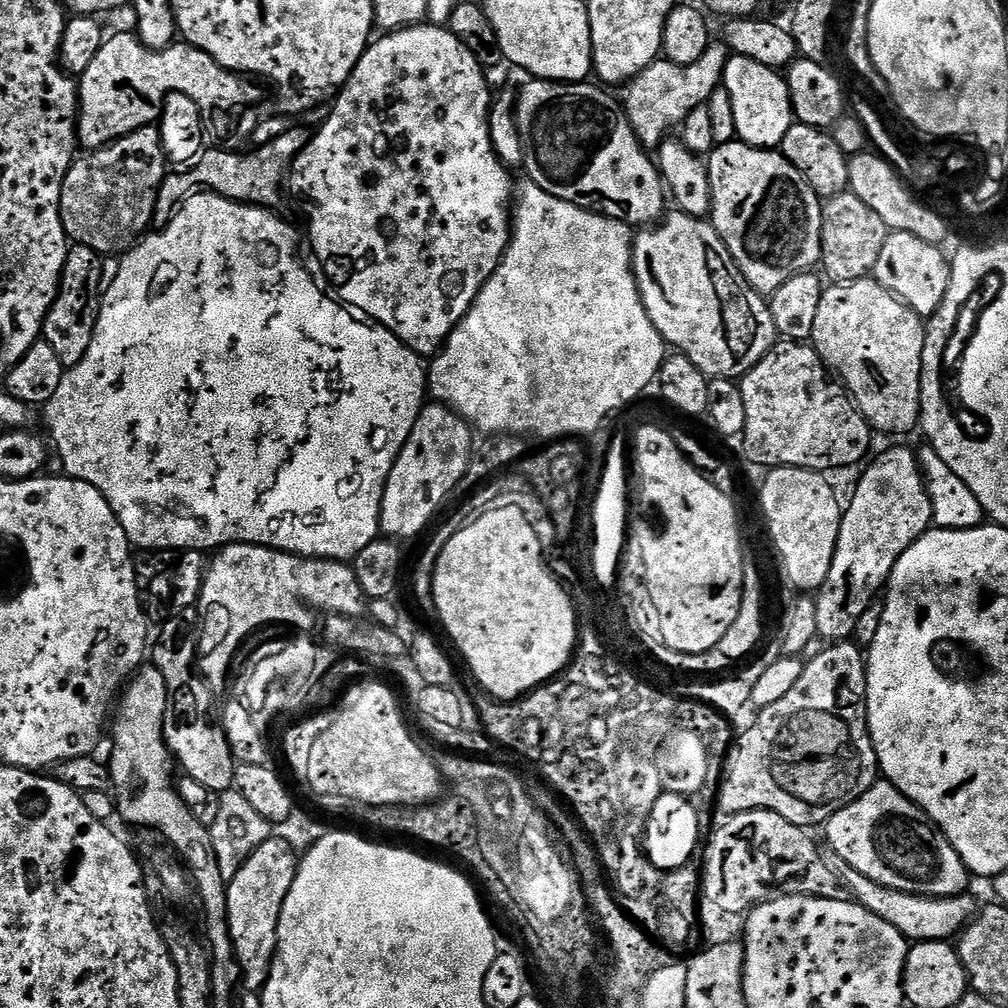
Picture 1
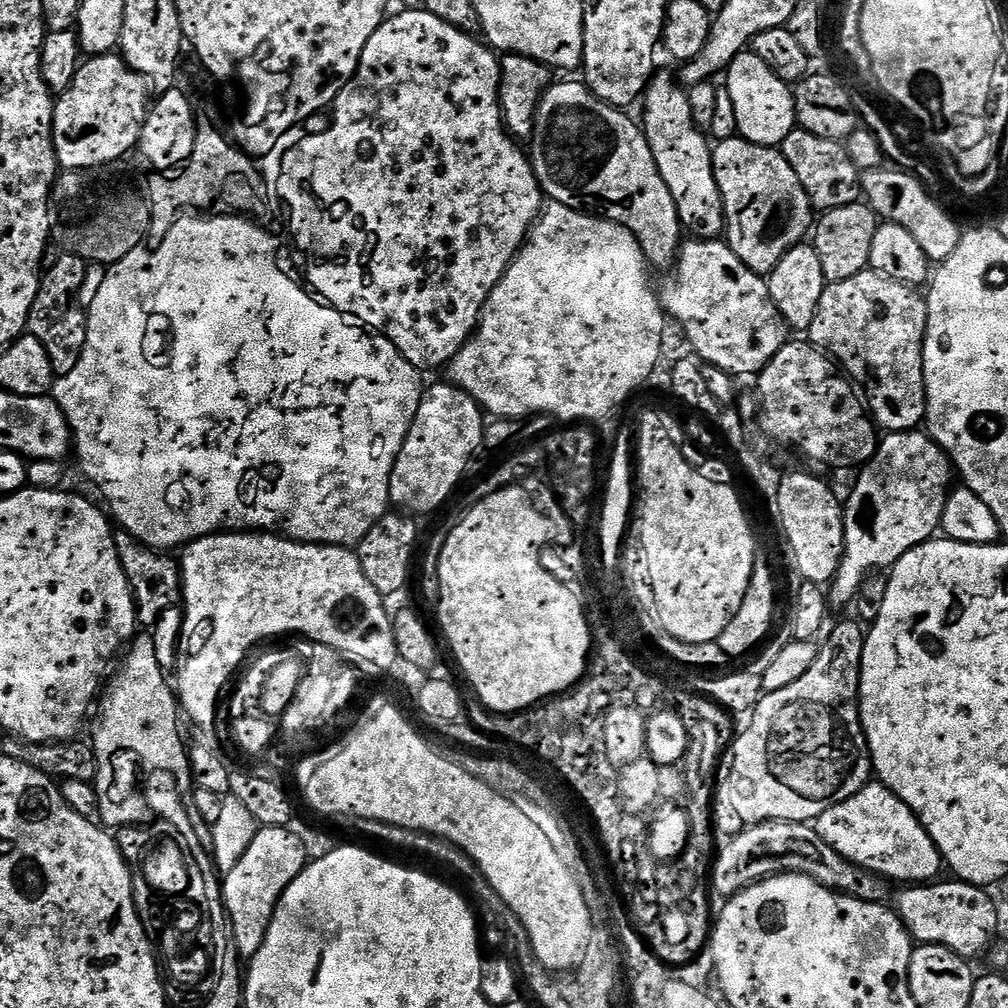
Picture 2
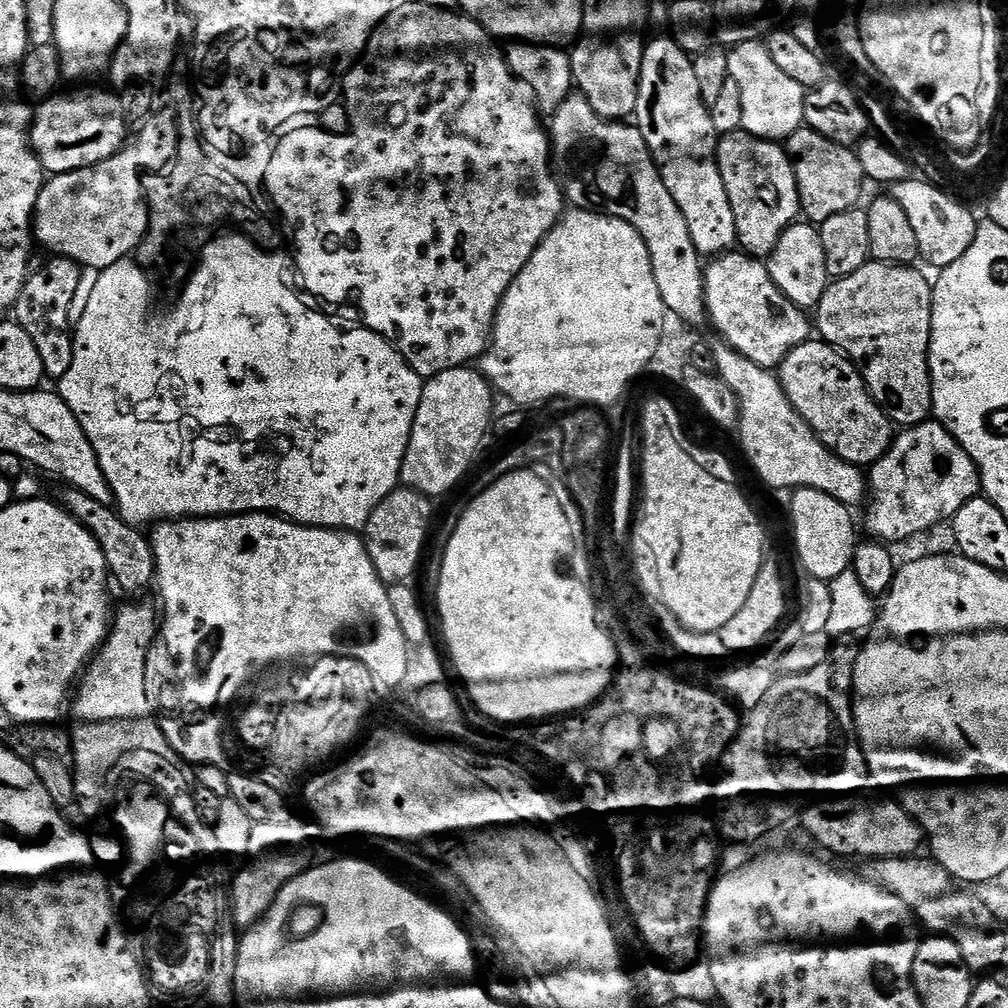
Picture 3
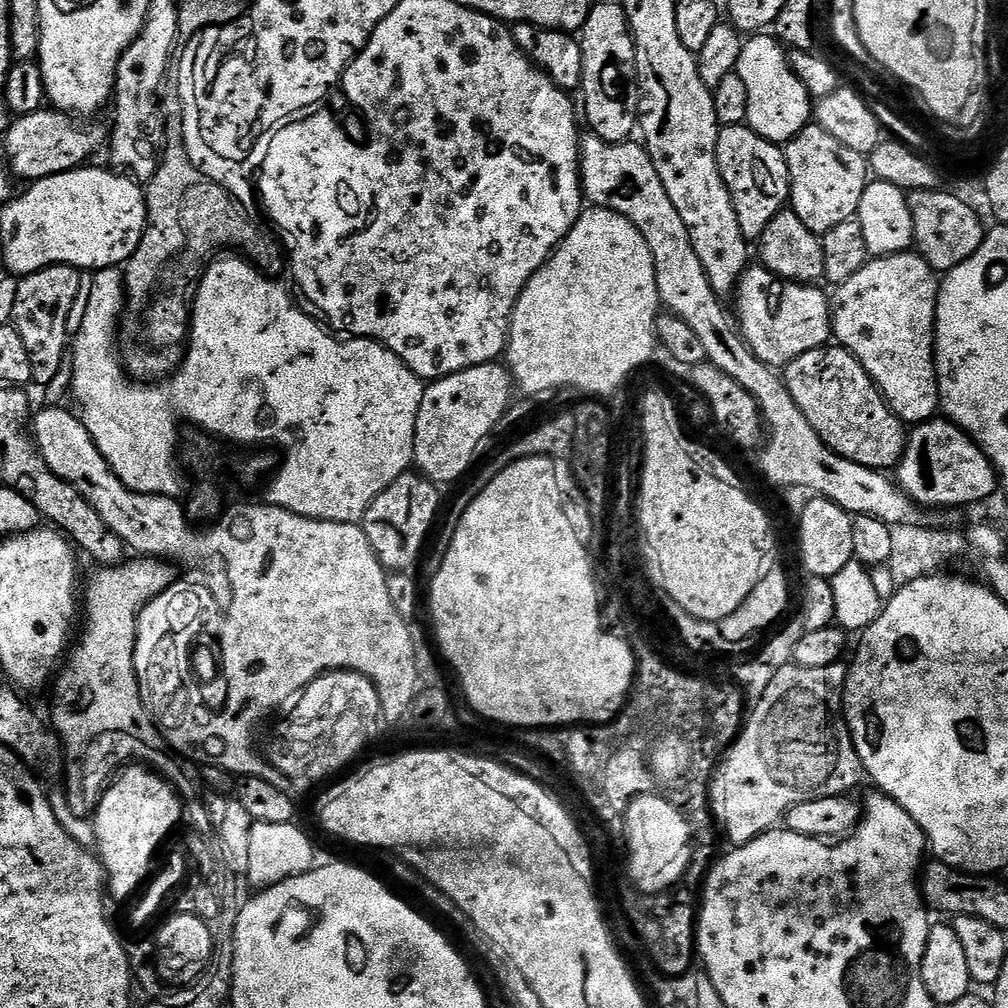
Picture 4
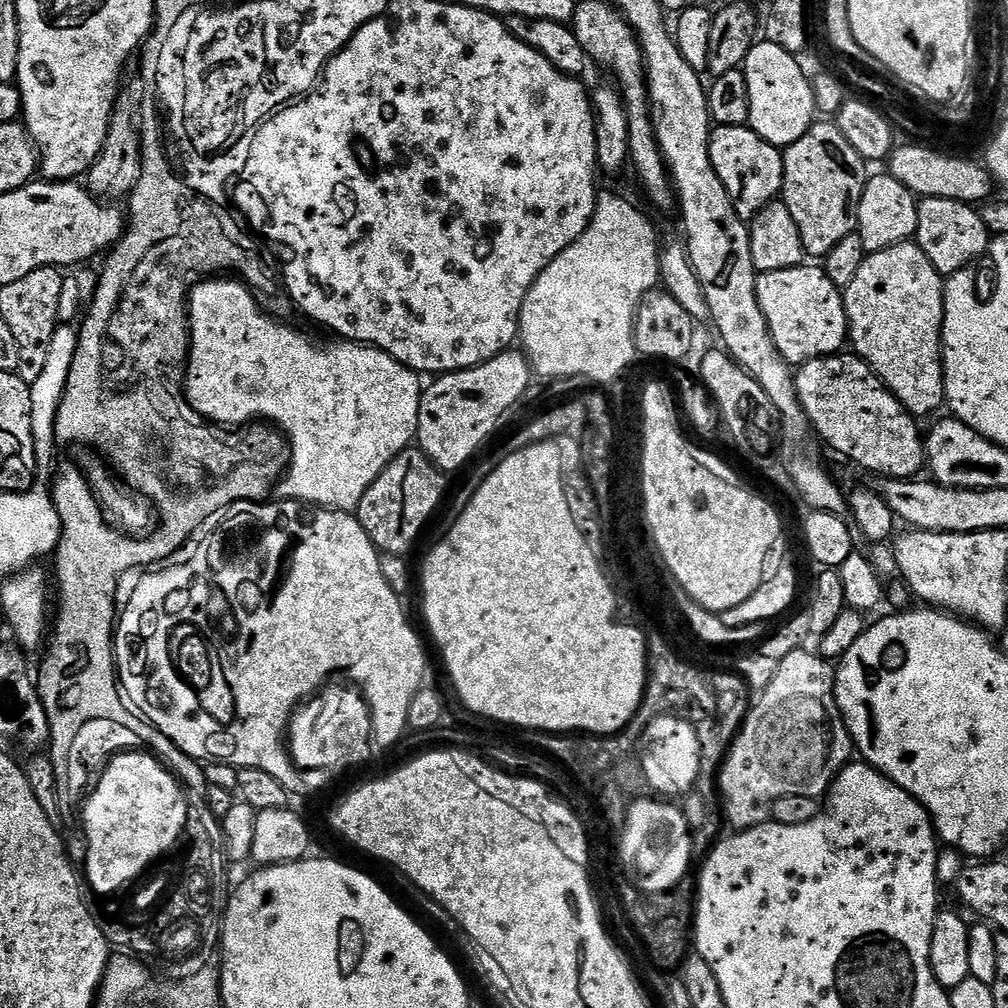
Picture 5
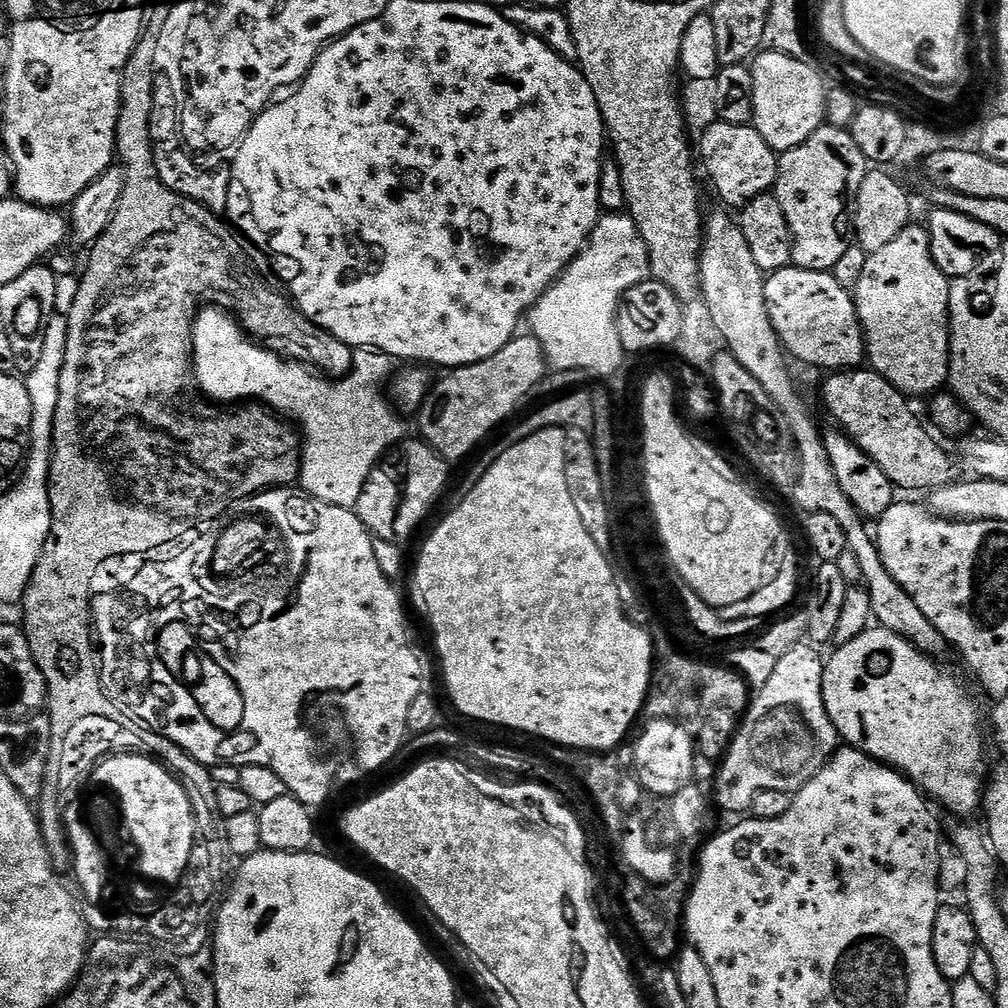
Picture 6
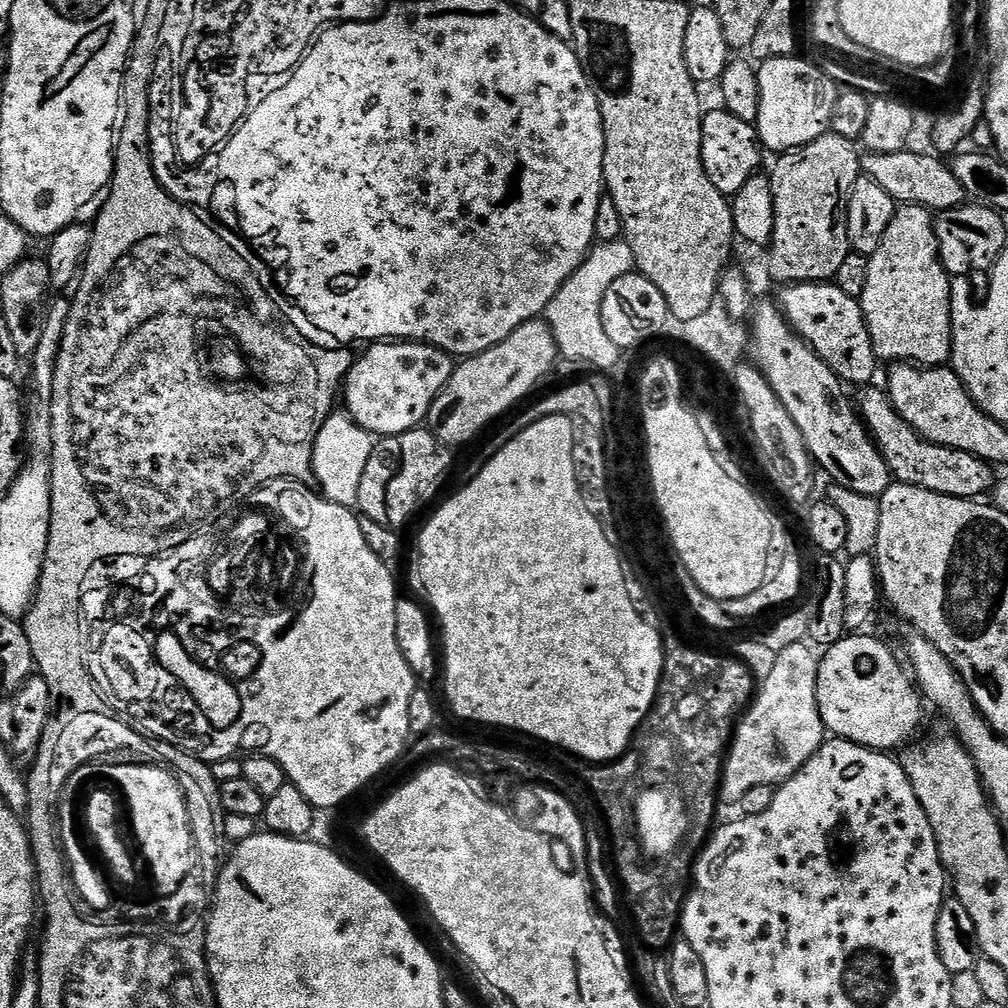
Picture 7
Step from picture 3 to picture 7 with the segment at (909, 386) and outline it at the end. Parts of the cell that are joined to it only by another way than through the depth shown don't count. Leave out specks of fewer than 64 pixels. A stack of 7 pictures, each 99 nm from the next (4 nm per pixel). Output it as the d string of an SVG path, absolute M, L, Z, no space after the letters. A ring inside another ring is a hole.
M913 204L897 207L868 265L870 275L859 301L877 361L947 365L952 359L952 280L940 261L933 213Z

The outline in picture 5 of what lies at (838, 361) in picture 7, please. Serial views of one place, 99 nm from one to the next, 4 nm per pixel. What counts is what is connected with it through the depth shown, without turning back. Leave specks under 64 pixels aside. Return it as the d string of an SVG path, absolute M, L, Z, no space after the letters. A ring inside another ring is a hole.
M808 267L761 272L756 278L758 306L762 306L774 346L778 346L784 361L793 366L823 356L835 356L850 340L841 289L830 282L823 267Z

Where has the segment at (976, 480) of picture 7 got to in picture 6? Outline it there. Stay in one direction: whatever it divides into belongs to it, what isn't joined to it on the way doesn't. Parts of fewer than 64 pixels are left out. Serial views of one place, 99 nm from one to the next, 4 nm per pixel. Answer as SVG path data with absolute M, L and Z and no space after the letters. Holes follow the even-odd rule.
M864 366L851 370L836 370L829 376L832 377L825 382L820 396L824 399L825 410L836 419L835 427L845 432L870 458L874 458L874 462L882 466L882 474L886 474L886 478L890 478L890 482L895 484L897 489L904 491L905 488L908 492L923 493L925 490L951 484L957 479L958 468L953 457L951 460L947 450L935 440L937 437L920 425L919 418L912 413L912 408L908 405L911 404L909 397L899 392L890 382L886 382L886 378Z

